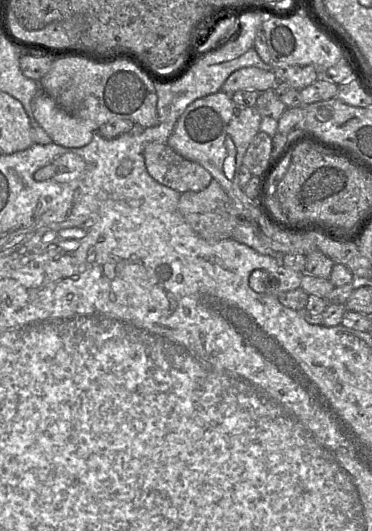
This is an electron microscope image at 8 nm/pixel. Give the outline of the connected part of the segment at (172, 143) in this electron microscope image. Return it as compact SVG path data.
M223 91L196 99L179 117L167 144L183 157L199 163L216 179L238 210L241 221L248 221L257 226L262 241L281 255L307 255L317 247L307 237L295 237L292 233L281 231L272 225L239 186L239 169L243 157L252 140L258 134L262 116L255 107L240 107Z

